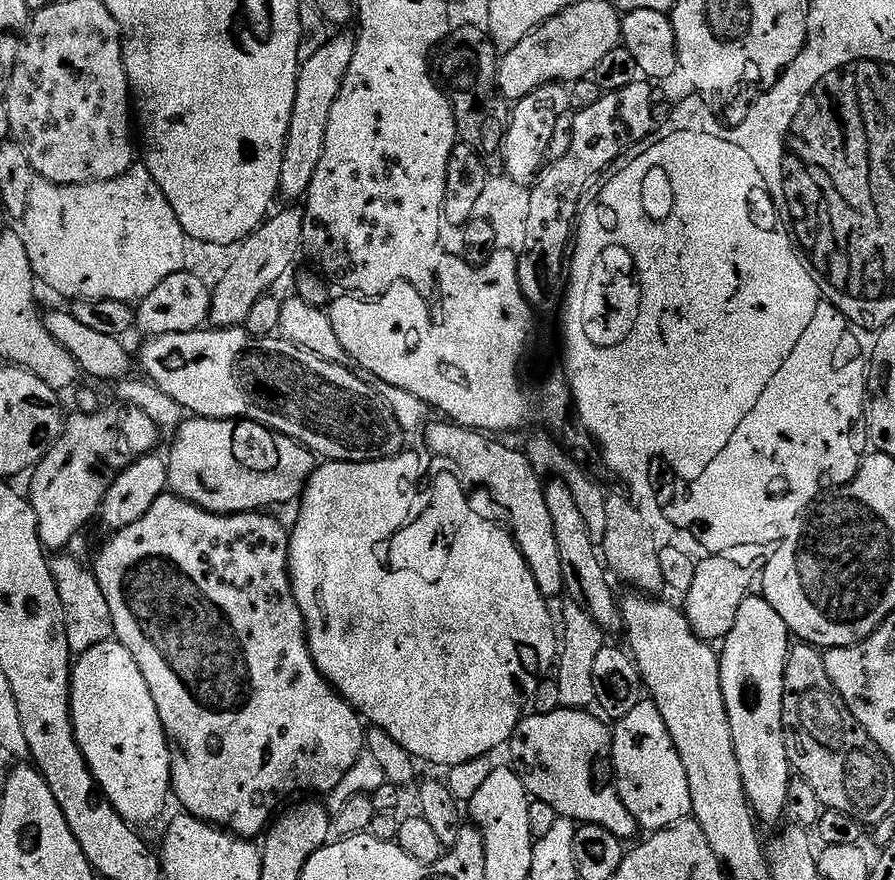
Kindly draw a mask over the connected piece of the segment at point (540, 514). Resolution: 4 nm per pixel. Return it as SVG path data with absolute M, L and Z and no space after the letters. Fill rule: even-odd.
M432 422L423 429L422 437L429 450L444 460L452 460L470 483L488 491L489 498L504 511L503 519L522 550L526 566L530 566L530 574L534 574L540 593L545 598L563 597L562 557L558 554L558 538L554 538L554 522L546 506L541 473L536 471L519 447L507 448L496 441L499 439L455 422L442 423Z

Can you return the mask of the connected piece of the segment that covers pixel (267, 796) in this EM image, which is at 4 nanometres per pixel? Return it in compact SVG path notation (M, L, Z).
M165 494L146 510L146 514L142 514L142 518L138 518L138 522L134 522L134 526L126 526L126 530L109 535L107 539L94 563L96 581L102 586L102 594L106 594L110 618L114 618L115 639L126 646L134 662L138 662L138 670L142 670L142 678L146 678L146 686L150 686L150 698L154 698L164 731L169 741L178 746L172 761L172 792L175 799L176 796L180 799L180 808L239 837L256 838L269 827L273 819L272 803L279 796L292 796L295 792L331 794L365 751L366 724L360 713L352 709L324 679L308 649L308 631L288 576L289 529L283 528L272 514L264 510L219 516L186 502L181 496Z

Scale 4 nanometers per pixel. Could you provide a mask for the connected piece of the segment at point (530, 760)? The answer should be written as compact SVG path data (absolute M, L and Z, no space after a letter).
M562 706L550 714L536 712L525 715L510 741L512 756L516 759L514 764L529 797L546 802L546 806L554 806L557 817L602 826L610 830L610 834L630 840L636 832L637 817L632 816L620 801L620 793L615 787L598 782L594 774L594 754L602 751L602 745L601 717L592 714L588 710Z

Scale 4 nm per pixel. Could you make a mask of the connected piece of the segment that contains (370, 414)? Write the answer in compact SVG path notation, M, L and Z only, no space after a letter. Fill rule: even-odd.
M295 294L289 295L289 300L285 299L281 306L281 320L278 329L279 335L284 335L288 340L276 340L277 338L260 339L251 336L244 326L235 328L222 328L219 330L197 330L195 332L183 332L182 334L162 334L161 336L153 336L145 339L144 345L140 348L140 368L157 384L160 388L151 388L148 384L143 384L140 380L132 380L128 378L119 385L120 396L125 405L133 408L141 408L144 413L156 423L157 428L161 430L175 430L180 427L185 419L186 413L180 409L182 407L192 416L205 416L206 418L214 418L215 420L256 420L259 424L265 424L267 428L273 428L275 432L280 432L284 436L289 436L298 441L299 444L305 444L312 449L313 453L319 454L325 461L345 460L351 464L361 464L362 462L370 462L371 460L384 460L390 456L399 455L403 451L404 433L398 426L398 418L394 418L394 410L390 410L390 406L386 406L386 402L382 402L382 398L378 398L378 394L374 394L374 390L370 390L370 386L366 386L366 382L360 381L352 372L351 367L343 368L340 364L347 365L349 363L346 350L342 346L342 342L338 342L338 334L334 334L334 326L330 322L327 311L323 307L310 305L300 296Z

